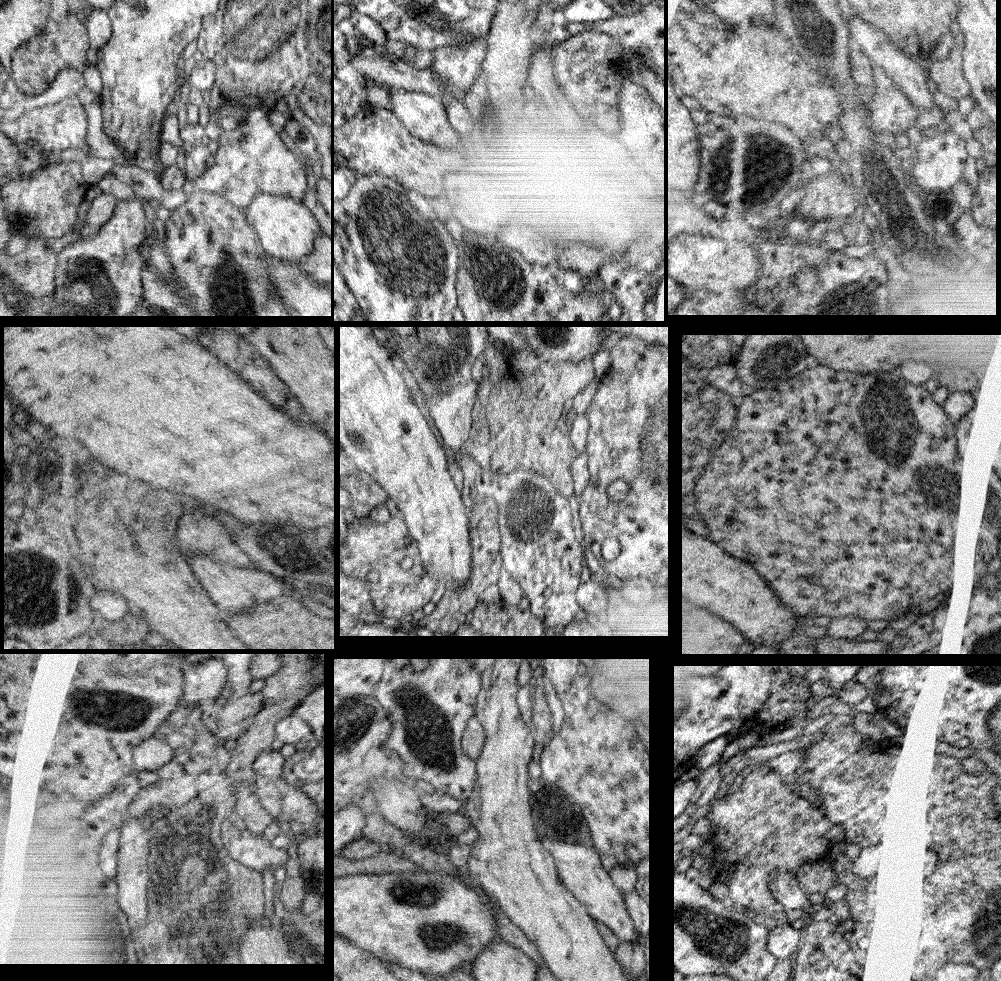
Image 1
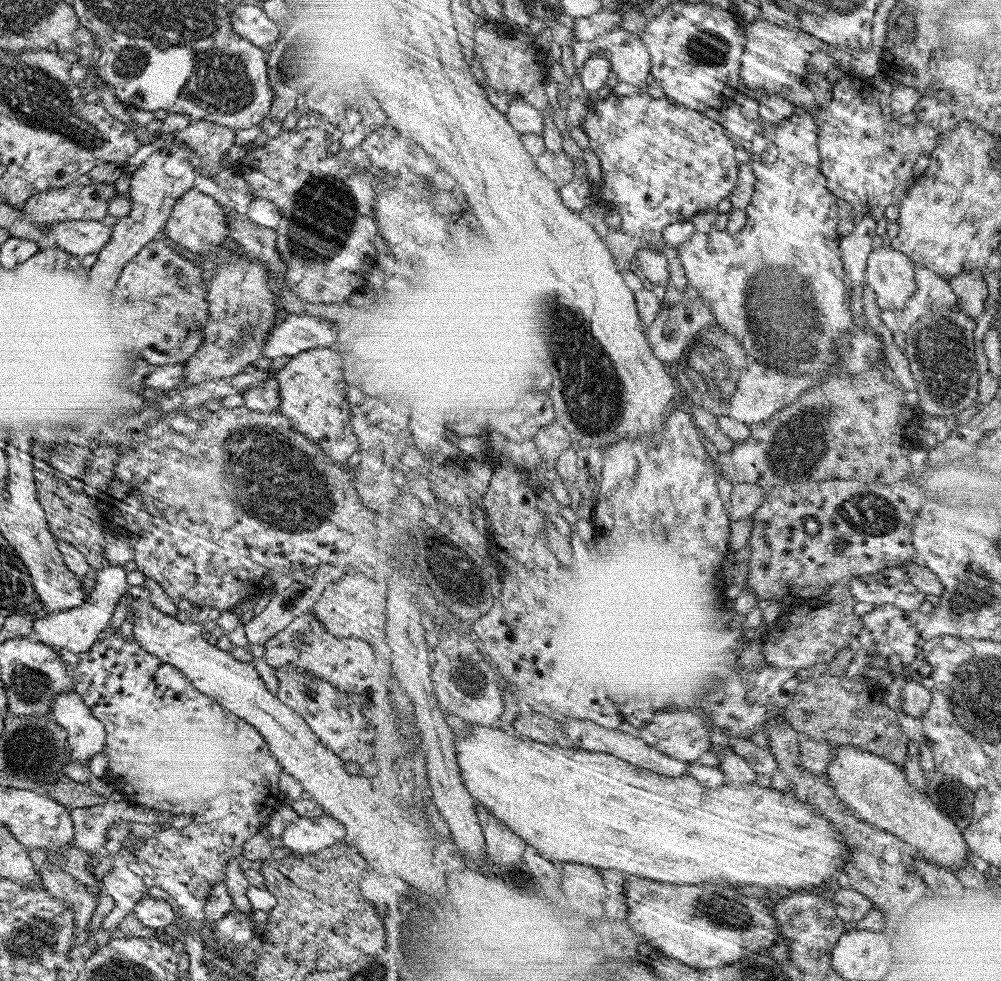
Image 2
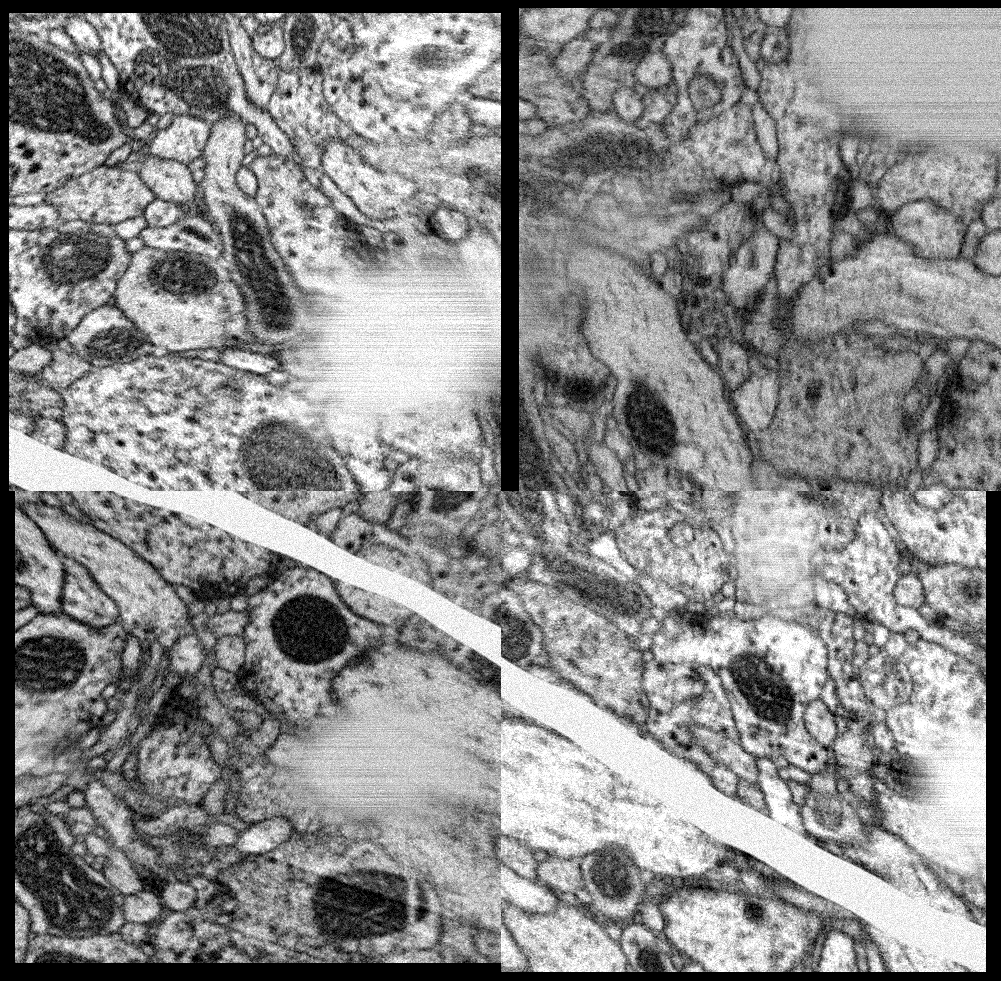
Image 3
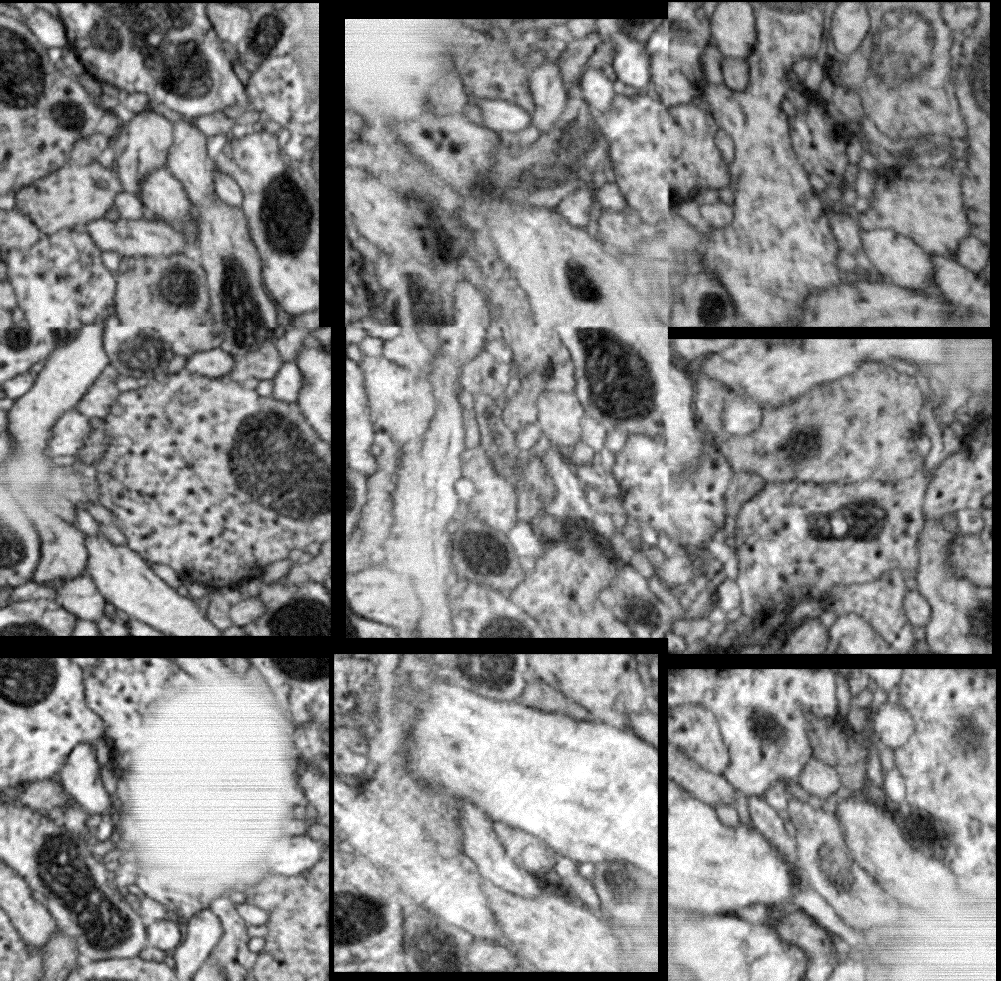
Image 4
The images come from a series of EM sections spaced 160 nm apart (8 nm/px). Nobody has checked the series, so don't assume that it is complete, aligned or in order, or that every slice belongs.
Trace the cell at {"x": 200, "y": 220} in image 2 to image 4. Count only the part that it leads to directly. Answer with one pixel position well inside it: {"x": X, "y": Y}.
{"x": 161, "y": 194}

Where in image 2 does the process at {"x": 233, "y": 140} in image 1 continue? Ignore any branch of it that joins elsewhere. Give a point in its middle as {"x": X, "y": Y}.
{"x": 958, "y": 215}

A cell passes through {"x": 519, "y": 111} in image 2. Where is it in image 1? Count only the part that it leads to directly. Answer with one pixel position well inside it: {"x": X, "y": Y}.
{"x": 153, "y": 755}

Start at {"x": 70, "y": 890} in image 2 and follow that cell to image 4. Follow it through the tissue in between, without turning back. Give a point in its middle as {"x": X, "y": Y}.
{"x": 59, "y": 957}

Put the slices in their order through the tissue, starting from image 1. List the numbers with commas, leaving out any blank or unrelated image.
1, 3, 4, 2

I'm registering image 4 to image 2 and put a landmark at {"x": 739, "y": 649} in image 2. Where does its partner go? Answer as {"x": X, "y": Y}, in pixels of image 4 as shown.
{"x": 740, "y": 643}

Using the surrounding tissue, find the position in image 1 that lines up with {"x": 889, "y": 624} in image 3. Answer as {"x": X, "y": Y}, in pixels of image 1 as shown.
{"x": 565, "y": 626}

